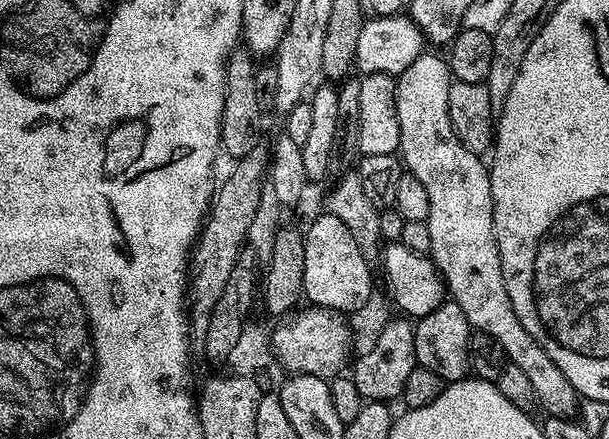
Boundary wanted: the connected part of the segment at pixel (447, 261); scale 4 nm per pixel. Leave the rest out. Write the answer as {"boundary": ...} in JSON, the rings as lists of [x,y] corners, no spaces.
{"boundary":[[[423,54],[396,77],[396,110],[400,118],[400,149],[405,171],[416,174],[428,190],[428,234],[432,234],[432,246],[429,257],[434,261],[446,282],[449,299],[464,310],[471,329],[475,332],[486,332],[500,342],[509,363],[520,366],[530,379],[532,390],[536,390],[536,404],[539,409],[546,411],[547,417],[563,416],[570,418],[579,411],[580,397],[572,382],[564,378],[560,366],[548,358],[548,354],[520,326],[520,318],[516,318],[516,310],[512,310],[512,302],[508,298],[508,290],[504,286],[504,274],[500,266],[500,250],[494,233],[494,207],[492,206],[492,190],[490,189],[490,170],[484,163],[483,157],[477,152],[468,150],[456,138],[456,130],[452,130],[452,122],[448,118],[448,90],[452,83],[450,65],[438,56]]]}

